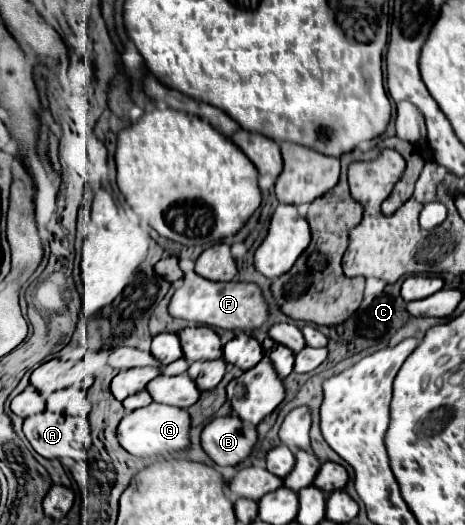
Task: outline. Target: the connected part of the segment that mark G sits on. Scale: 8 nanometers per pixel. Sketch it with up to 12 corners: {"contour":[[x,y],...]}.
{"contour":[[162,403],[124,415],[118,441],[160,459],[192,445],[190,415]]}

